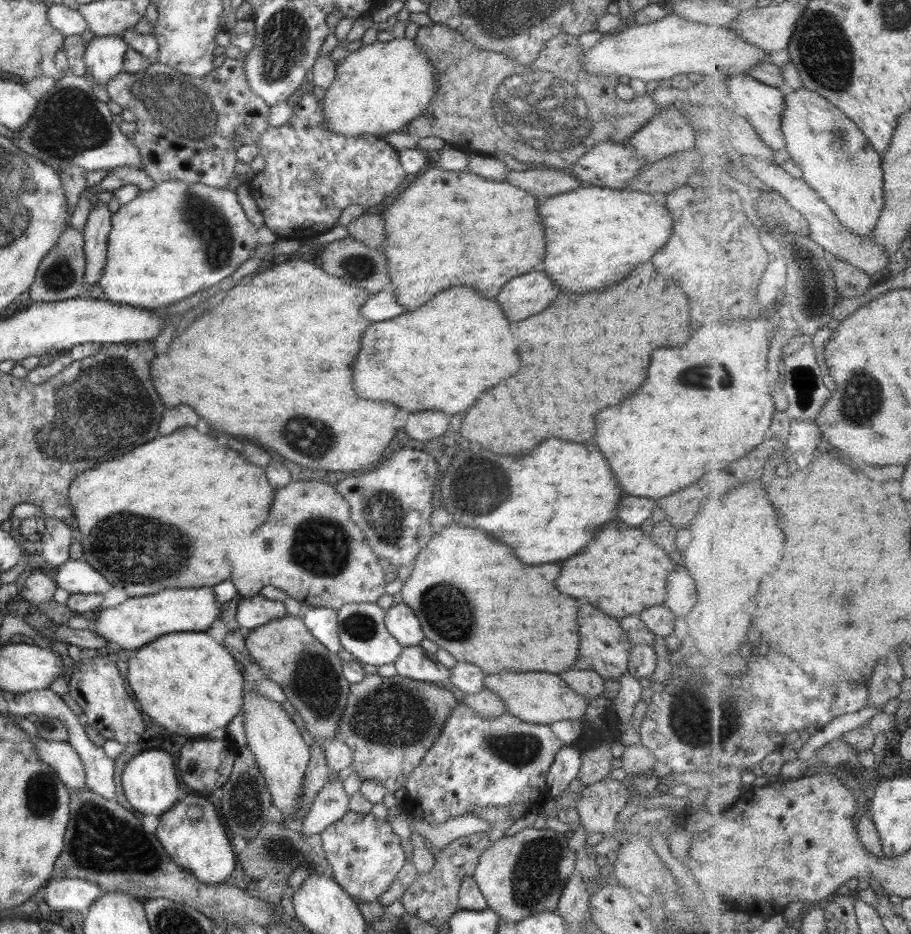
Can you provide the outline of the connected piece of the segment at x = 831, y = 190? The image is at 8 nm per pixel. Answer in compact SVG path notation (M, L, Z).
M807 87L786 92L783 129L787 140L785 153L804 172L803 180L814 188L838 216L844 227L865 240L873 237L885 206L884 163L868 136L836 104Z

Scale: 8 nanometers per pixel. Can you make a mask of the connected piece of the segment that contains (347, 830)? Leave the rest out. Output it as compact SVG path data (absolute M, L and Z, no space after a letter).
M347 811L337 822L324 828L319 834L322 850L334 881L356 902L378 904L378 898L389 888L395 874L405 864L400 838L392 831L387 820L375 819L371 813L360 814Z

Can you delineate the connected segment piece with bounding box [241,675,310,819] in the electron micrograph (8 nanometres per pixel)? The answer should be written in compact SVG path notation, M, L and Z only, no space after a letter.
M243 676L243 732L249 753L253 755L256 767L261 773L267 792L276 813L283 818L293 819L294 812L300 807L298 796L301 795L301 784L305 774L310 750L308 744L300 736L300 731L289 718L289 714L283 711L280 703L265 699L254 691L253 678Z

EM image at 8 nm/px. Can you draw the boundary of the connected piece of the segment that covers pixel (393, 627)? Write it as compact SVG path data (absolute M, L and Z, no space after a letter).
M398 603L384 611L384 625L387 632L402 646L417 646L424 634L415 613Z

